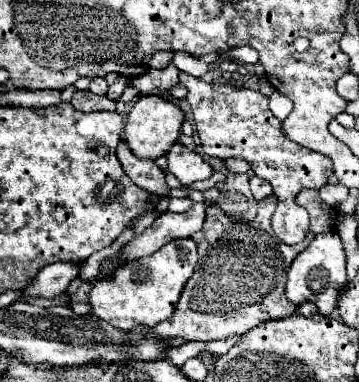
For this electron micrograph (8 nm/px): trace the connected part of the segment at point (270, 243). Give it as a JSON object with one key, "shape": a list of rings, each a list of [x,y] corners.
{"shape":[[[300,191],[296,203],[308,211],[310,231],[302,243],[286,245],[278,237],[274,237],[270,227],[270,217],[276,209],[276,203],[276,195],[268,195],[266,199],[258,201],[258,215],[248,223],[232,221],[218,205],[208,203],[204,227],[196,231],[196,235],[192,235],[200,259],[196,263],[194,275],[188,279],[182,291],[172,319],[156,325],[154,329],[136,327],[132,331],[154,337],[182,337],[184,341],[214,341],[228,339],[232,335],[242,335],[264,321],[294,315],[296,307],[284,295],[286,273],[296,255],[304,251],[316,235],[334,231],[336,209],[324,203],[318,191]]]}

